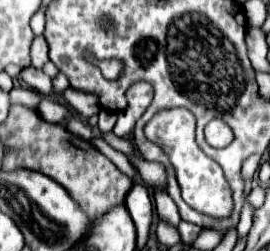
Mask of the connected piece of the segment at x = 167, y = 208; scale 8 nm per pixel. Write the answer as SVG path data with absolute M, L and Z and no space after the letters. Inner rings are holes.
M166 189L156 191L156 193L154 193L154 201L156 201L158 217L160 217L164 223L170 223L172 227L178 227L178 223L180 223L180 215L178 215L178 211L176 211L174 201L168 197Z

